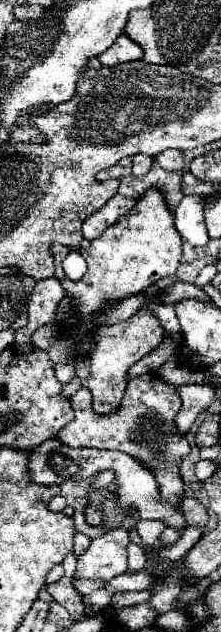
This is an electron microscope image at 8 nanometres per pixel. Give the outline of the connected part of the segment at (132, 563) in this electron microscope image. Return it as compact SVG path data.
M131 542L131 544L127 546L127 554L129 554L129 568L127 568L127 572L129 572L129 574L139 572L139 570L145 566L145 562L147 562L147 556L145 556L143 548Z

